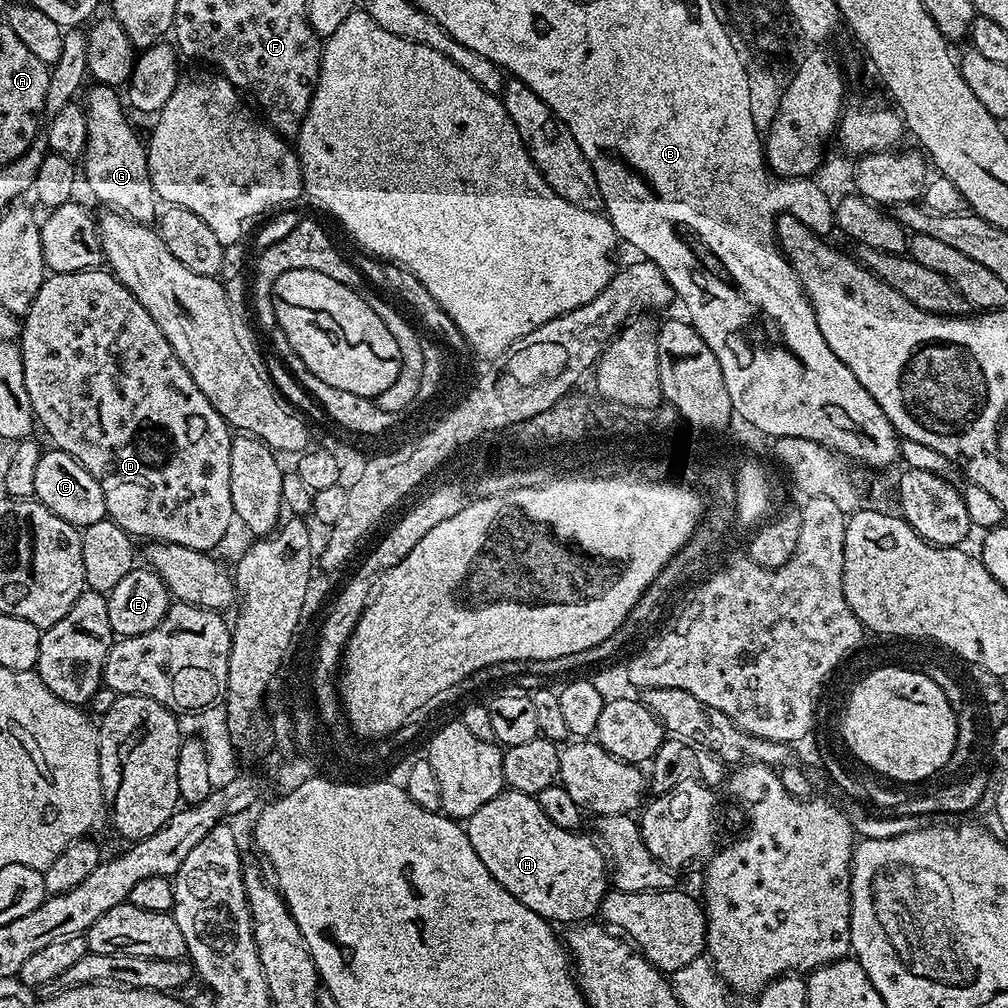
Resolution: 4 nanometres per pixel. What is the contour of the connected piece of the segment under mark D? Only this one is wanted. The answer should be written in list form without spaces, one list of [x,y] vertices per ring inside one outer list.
[[[99,268],[78,272],[51,273],[44,279],[42,286],[35,295],[31,308],[22,317],[22,327],[18,335],[20,353],[22,354],[22,370],[24,371],[24,385],[26,394],[30,394],[30,406],[35,423],[44,427],[44,432],[53,440],[59,451],[70,454],[79,464],[86,466],[90,474],[102,486],[102,494],[106,498],[106,510],[108,516],[122,530],[126,530],[133,538],[145,536],[145,541],[159,542],[161,544],[177,544],[178,546],[190,546],[190,550],[211,553],[216,550],[222,541],[222,536],[229,525],[232,511],[232,499],[230,498],[230,446],[233,433],[208,432],[211,424],[221,423],[218,410],[210,406],[206,394],[194,386],[194,378],[178,362],[178,354],[166,342],[166,334],[158,330],[158,322],[146,314],[146,308],[142,306],[130,290],[122,286],[111,271]]]

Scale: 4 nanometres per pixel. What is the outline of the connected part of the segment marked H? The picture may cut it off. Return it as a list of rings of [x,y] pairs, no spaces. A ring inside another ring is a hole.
[[[501,790],[492,796],[490,802],[482,806],[466,822],[466,831],[470,838],[470,846],[486,862],[486,870],[494,874],[494,878],[518,902],[530,906],[534,914],[552,922],[552,882],[560,876],[560,866],[572,866],[570,858],[576,858],[576,850],[582,850],[582,834],[579,831],[562,830],[562,826],[554,826],[550,818],[538,806],[535,796],[527,796],[521,792]],[[562,854],[572,854],[562,858]]]

